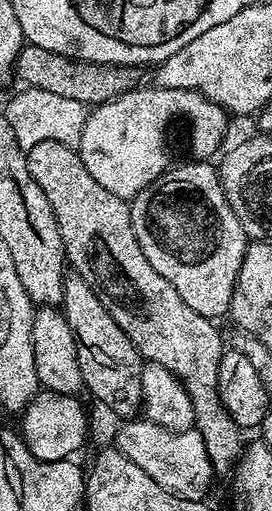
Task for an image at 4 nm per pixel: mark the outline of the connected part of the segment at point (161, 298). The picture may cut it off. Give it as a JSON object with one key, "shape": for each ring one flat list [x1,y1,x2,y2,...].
{"shape":[[42,141,26,154,30,177,38,181,38,189,46,193,46,201,50,201,50,209,54,209,54,217,62,233,64,254,71,270,80,275,90,289,94,289,98,301,102,301,110,317,118,321,118,329,122,329,122,333,130,337,134,349,138,349,141,360,162,365,179,377,190,393,196,418,195,429,206,441,206,453,212,462,213,472,231,472,246,446,246,439,240,436,243,435,241,427,226,413,218,397,218,365,226,350,225,340,224,343,220,340,220,331,216,328,219,326,213,320,202,317,202,313,194,313,194,309,178,297,178,289,174,289,174,285,170,285,170,281,166,281,166,277,162,277,150,261,146,261,146,253,142,253,142,245,138,245,138,237,134,237,131,206,122,197,110,193,110,189,102,189,102,185,90,177,77,148,67,147,58,141]]}

